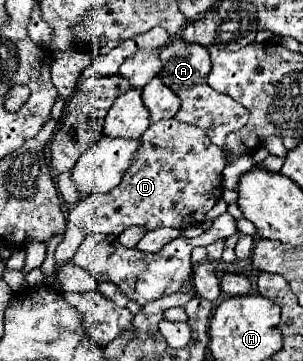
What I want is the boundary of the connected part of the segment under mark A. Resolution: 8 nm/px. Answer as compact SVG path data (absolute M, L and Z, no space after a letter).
M174 38L174 40L170 40L170 44L166 44L160 50L160 60L162 60L162 70L160 70L162 82L182 100L182 108L178 110L178 114L174 118L178 122L186 122L186 124L194 124L194 126L202 128L206 132L206 136L224 150L224 156L226 156L226 148L224 148L226 136L230 132L246 126L248 112L244 110L242 104L238 104L230 96L220 94L208 86L206 78L208 78L208 72L212 66L208 50L204 46L182 42L182 38Z

